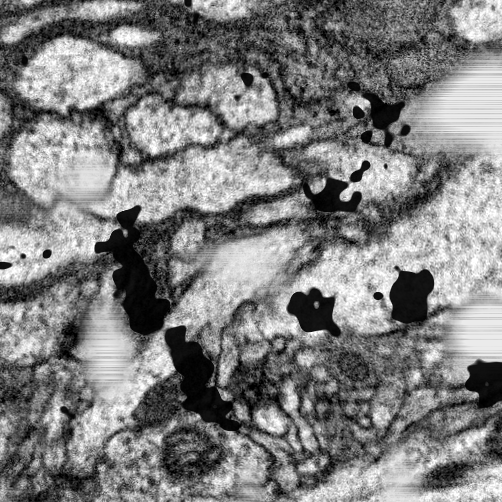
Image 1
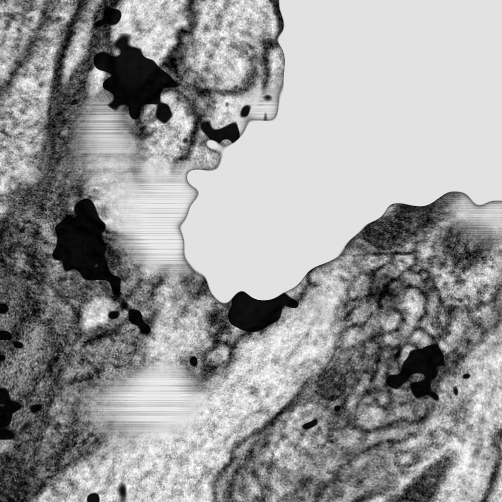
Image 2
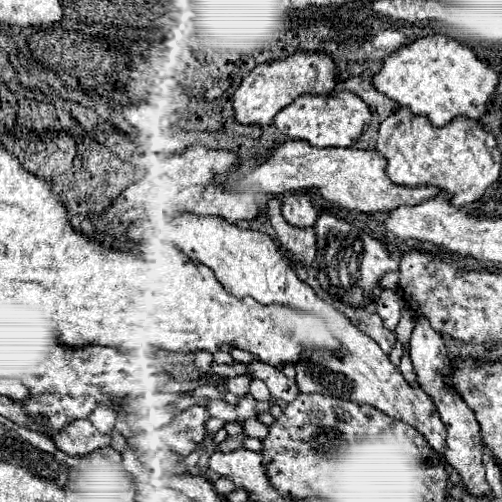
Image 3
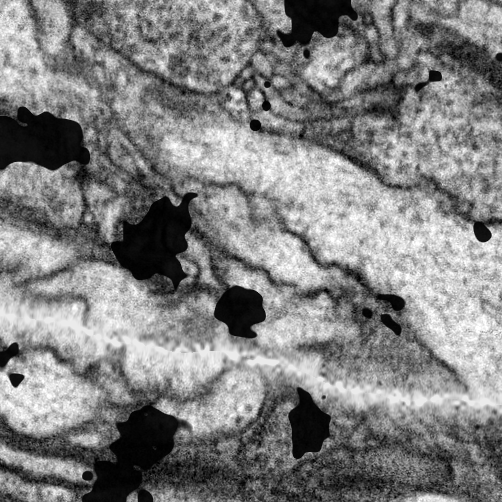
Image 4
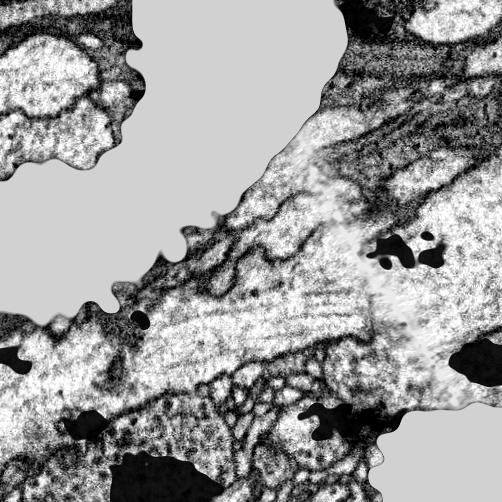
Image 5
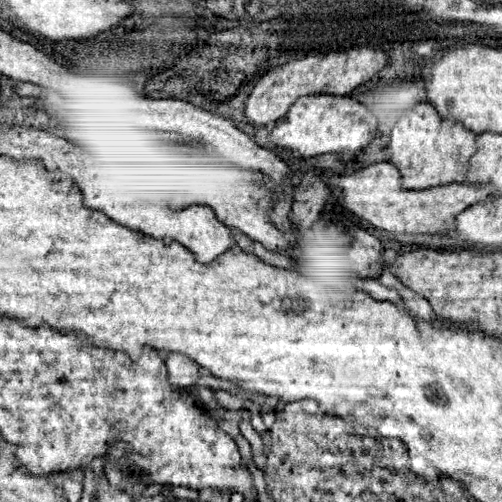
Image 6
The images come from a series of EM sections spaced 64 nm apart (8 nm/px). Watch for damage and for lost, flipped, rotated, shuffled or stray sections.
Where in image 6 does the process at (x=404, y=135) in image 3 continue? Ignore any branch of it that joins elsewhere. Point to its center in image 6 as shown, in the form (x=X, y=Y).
(x=431, y=152)

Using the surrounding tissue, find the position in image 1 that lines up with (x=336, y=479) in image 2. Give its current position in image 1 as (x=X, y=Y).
(x=445, y=411)

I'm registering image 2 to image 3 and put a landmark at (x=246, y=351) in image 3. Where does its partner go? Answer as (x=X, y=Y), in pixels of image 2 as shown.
(x=358, y=290)

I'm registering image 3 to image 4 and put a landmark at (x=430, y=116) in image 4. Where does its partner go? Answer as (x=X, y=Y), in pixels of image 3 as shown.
(x=79, y=409)

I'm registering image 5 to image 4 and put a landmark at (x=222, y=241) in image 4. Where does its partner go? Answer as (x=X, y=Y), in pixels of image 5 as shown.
(x=228, y=244)

